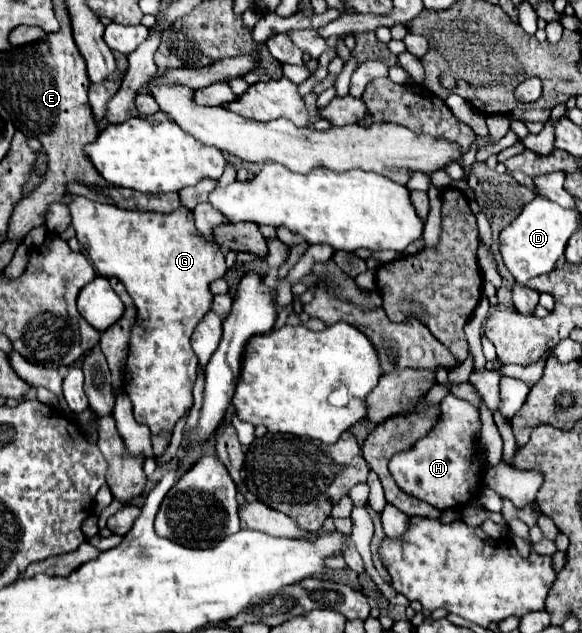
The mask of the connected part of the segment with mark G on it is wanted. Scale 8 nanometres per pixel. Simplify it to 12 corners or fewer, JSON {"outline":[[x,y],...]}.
{"outline":[[74,194],[76,238],[138,310],[124,370],[154,434],[192,406],[224,254],[192,212]]}

